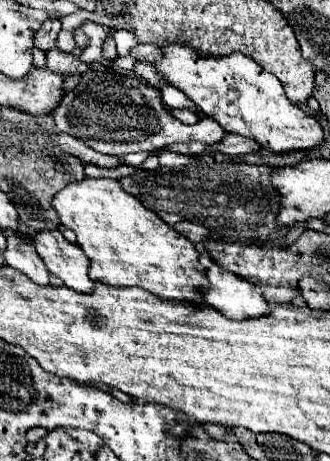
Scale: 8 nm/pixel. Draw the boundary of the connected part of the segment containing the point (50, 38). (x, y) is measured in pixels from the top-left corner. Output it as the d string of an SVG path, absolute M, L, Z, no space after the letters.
M46 20L40 30L34 34L34 46L42 52L52 50L56 46L56 36L60 32L60 22L58 20Z

